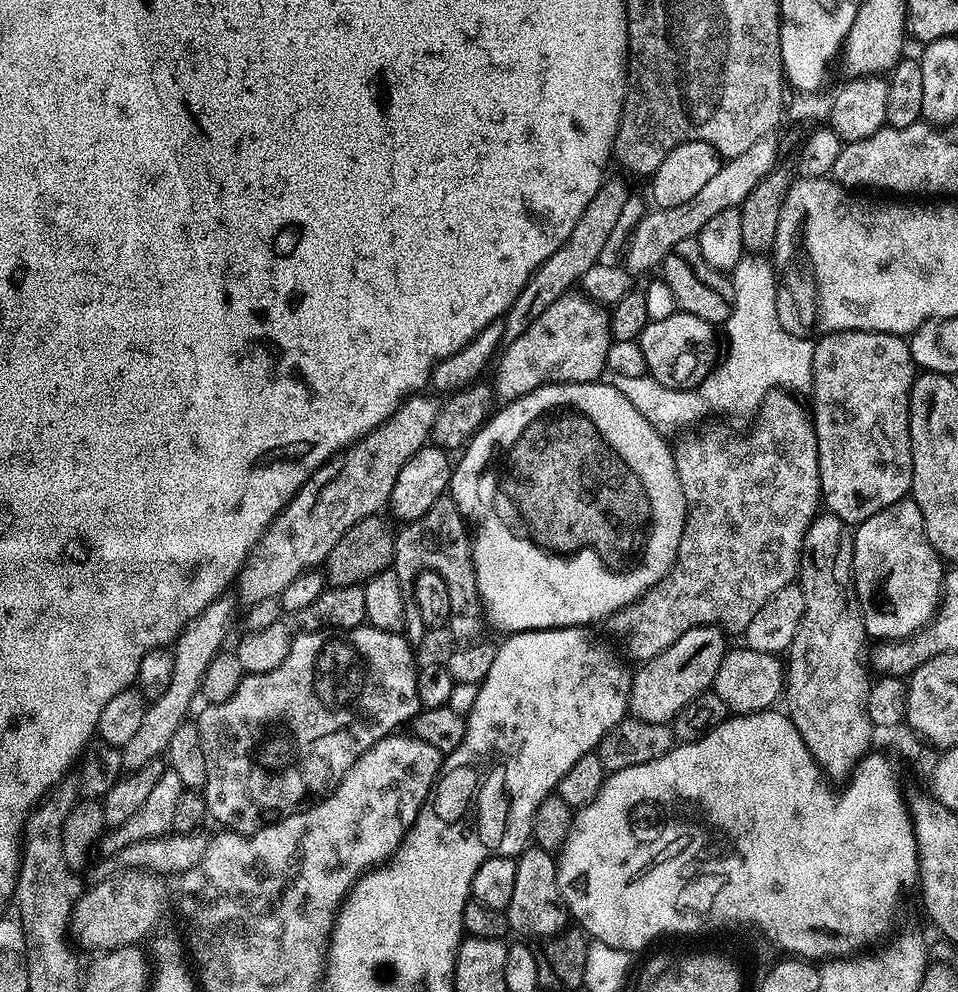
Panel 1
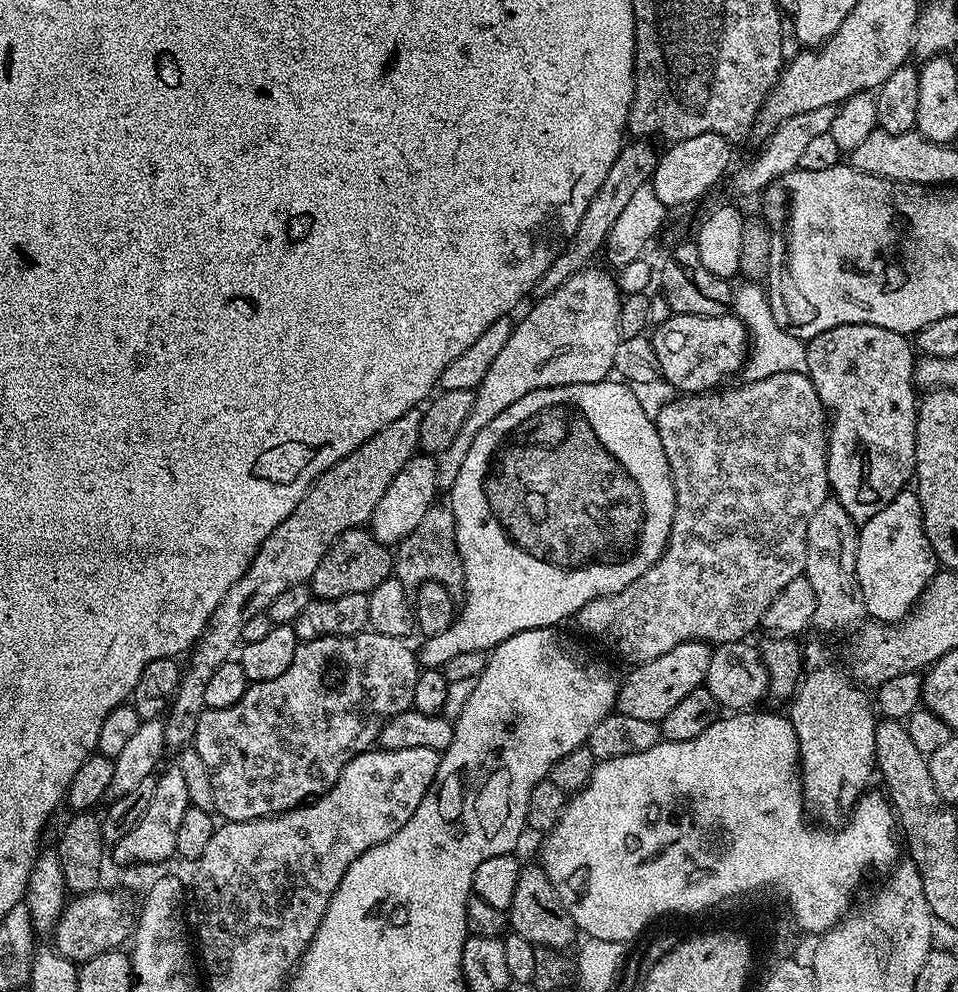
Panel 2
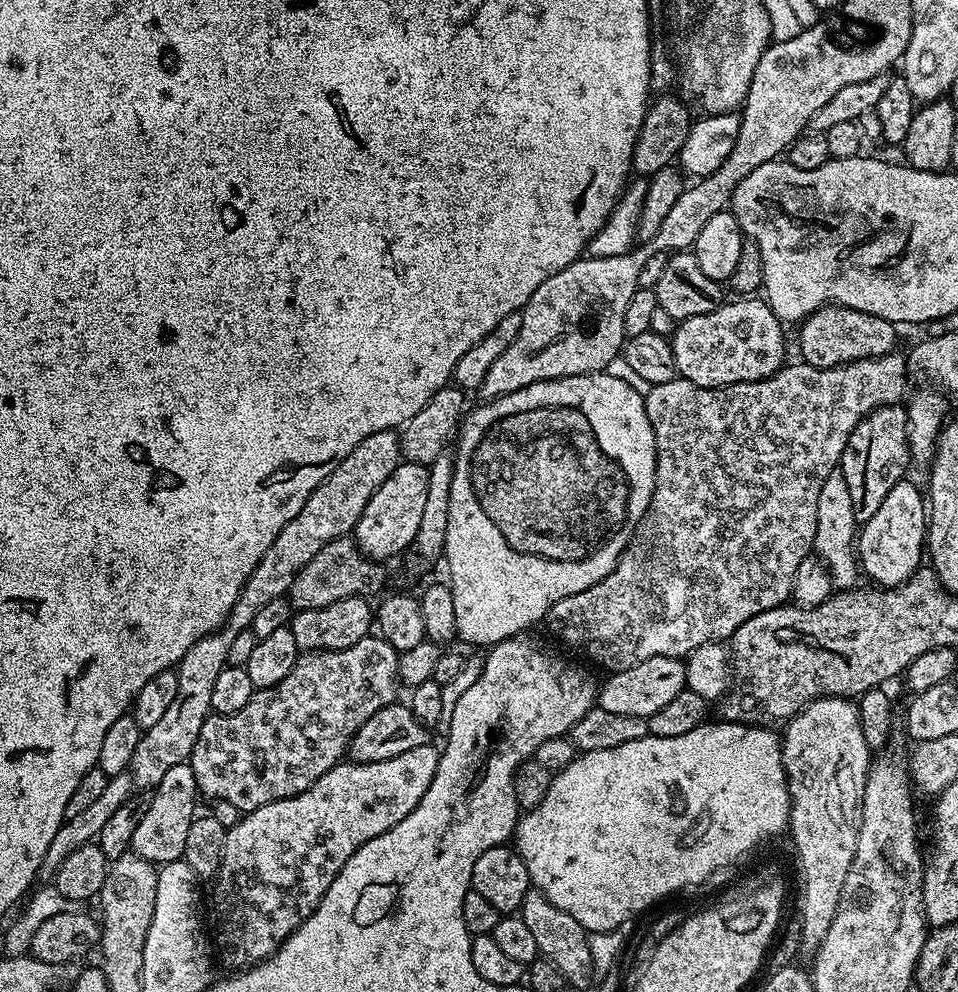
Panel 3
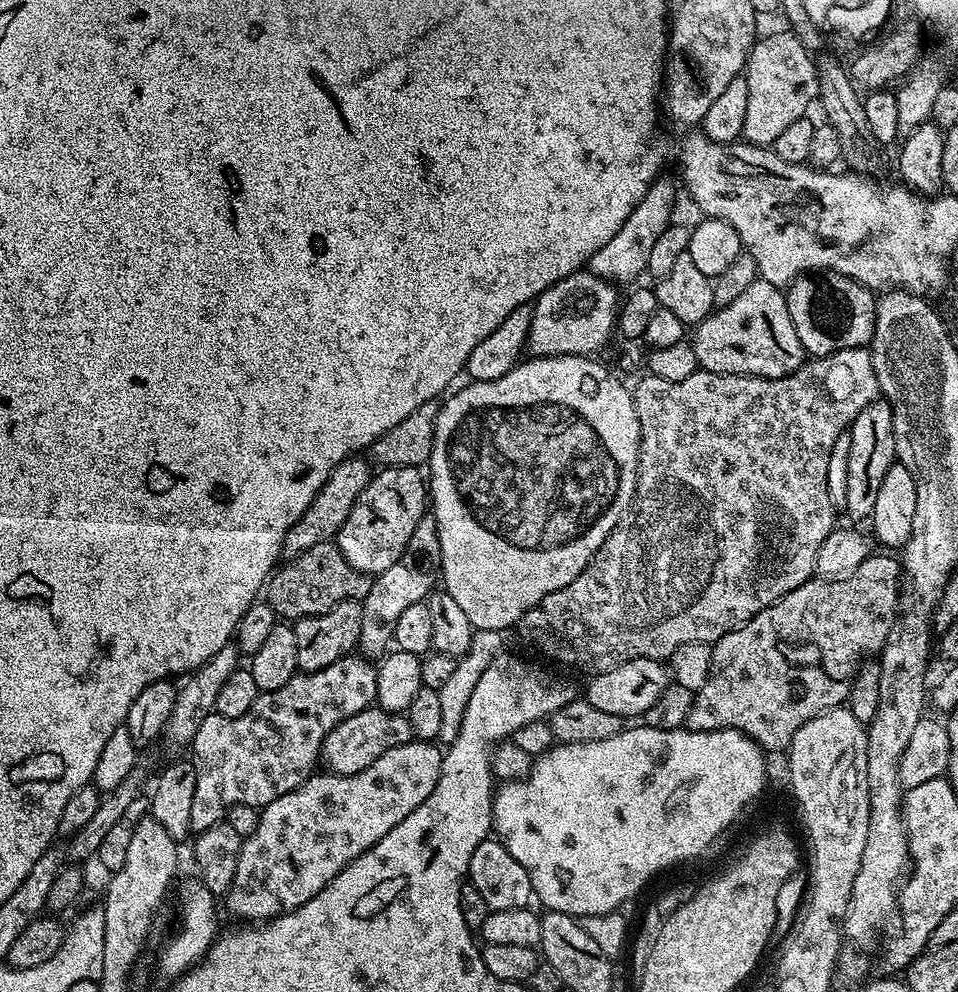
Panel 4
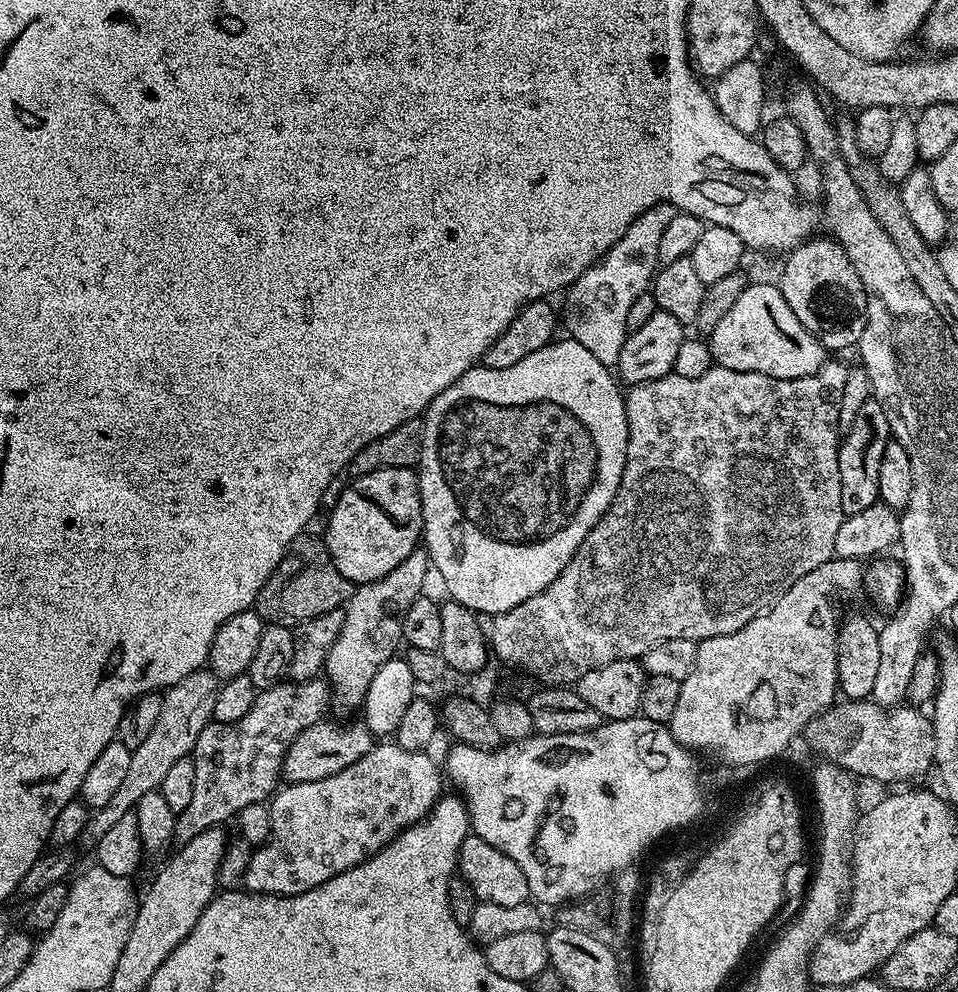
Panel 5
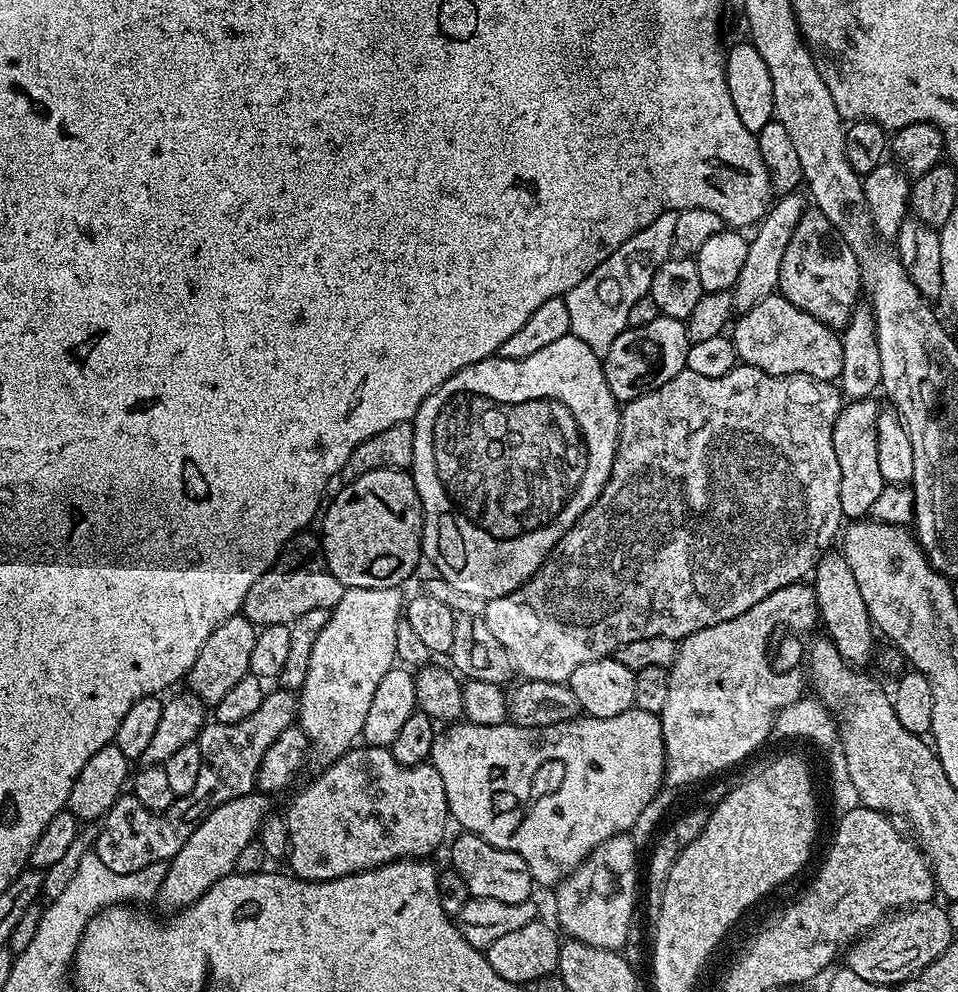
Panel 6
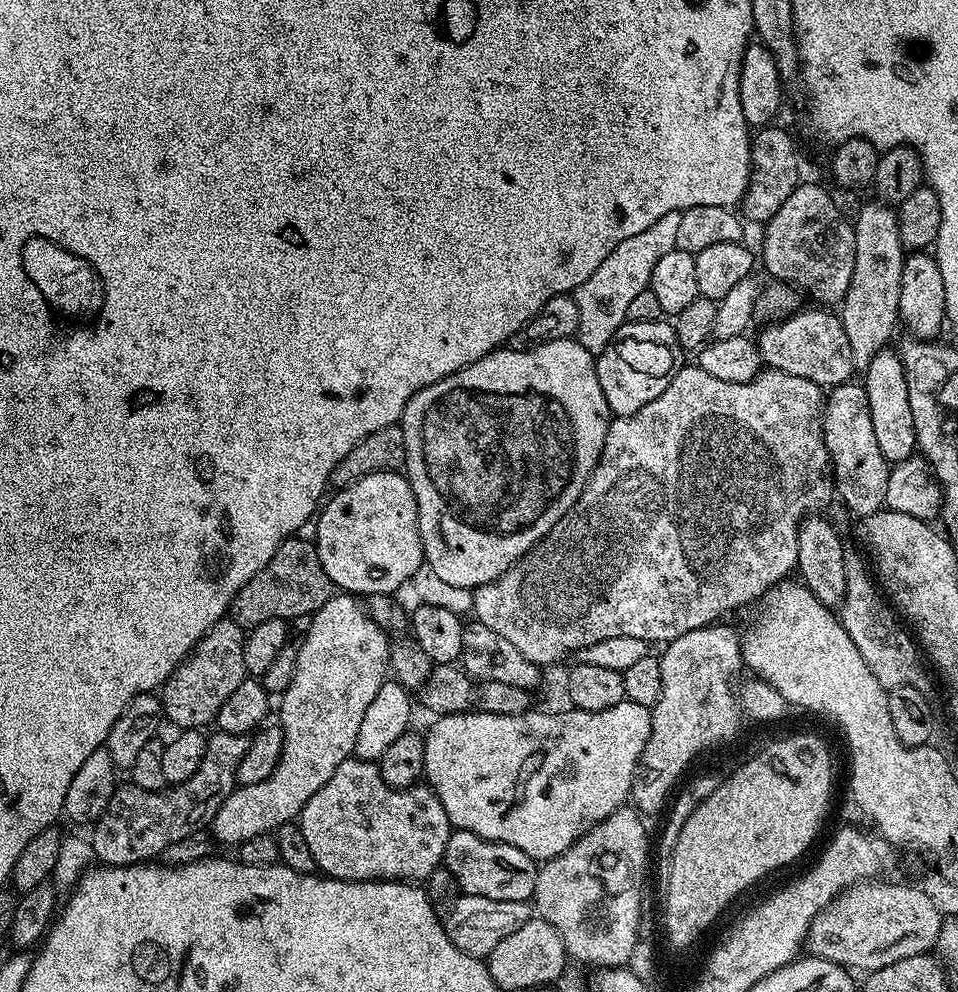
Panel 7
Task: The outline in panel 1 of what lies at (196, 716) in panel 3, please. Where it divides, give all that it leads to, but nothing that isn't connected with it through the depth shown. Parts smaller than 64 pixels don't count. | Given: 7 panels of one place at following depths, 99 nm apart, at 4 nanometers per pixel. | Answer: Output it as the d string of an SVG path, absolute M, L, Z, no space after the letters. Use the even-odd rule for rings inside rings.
M409 395L377 428L370 430L361 440L348 445L339 455L331 456L304 483L303 488L294 493L291 502L272 519L262 538L258 538L258 542L248 553L248 560L240 570L238 584L244 587L245 605L271 596L278 598L282 590L286 590L286 586L290 586L290 582L298 578L298 574L323 565L330 550L334 550L338 538L342 538L342 534L346 534L350 526L362 522L362 518L377 515L383 509L380 507L383 504L385 507L391 501L394 482L398 482L398 473L401 472L402 466L406 466L406 462L410 462L410 458L414 458L414 454L418 454L418 450L429 443L434 430L438 404L424 395Z

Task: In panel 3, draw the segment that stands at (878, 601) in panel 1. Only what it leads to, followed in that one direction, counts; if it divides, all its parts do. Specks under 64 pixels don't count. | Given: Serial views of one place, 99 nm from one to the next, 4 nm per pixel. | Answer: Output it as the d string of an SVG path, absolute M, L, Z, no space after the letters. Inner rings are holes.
M899 480L890 489L890 494L878 506L874 518L863 521L858 532L858 564L865 577L869 576L873 585L896 588L904 584L922 567L926 556L926 537L928 535L928 514L926 496L910 482Z

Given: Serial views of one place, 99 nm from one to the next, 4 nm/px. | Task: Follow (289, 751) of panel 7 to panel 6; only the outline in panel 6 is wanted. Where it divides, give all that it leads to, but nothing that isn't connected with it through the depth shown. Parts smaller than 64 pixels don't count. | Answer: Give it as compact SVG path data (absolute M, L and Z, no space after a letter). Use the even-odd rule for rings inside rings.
M345 588L340 601L330 609L322 634L314 640L306 682L302 682L298 693L298 726L306 734L314 756L316 752L320 766L333 764L363 737L374 690L378 690L378 682L397 663L398 622L406 607L406 596L402 593L400 588ZM252 791L242 798L230 798L230 802L222 802L201 824L194 834L186 838L182 850L172 861L167 863L166 882L162 882L159 903L164 903L168 910L183 910L202 898L214 882L233 875L236 872L238 854L242 854L245 846L260 835L260 827L270 813L269 797L259 791Z

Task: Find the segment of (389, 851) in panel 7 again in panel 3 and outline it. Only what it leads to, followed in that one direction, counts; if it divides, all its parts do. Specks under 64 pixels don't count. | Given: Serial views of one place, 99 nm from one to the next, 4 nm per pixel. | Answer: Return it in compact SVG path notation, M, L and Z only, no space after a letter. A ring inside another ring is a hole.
M434 744L417 746L415 750L406 750L406 754L398 754L398 758L386 758L382 762L335 764L314 786L302 790L302 794L258 806L253 812L241 815L240 821L225 831L220 871L212 890L217 894L218 912L214 944L219 961L221 958L228 970L247 970L274 955L284 940L314 914L350 854L370 842L370 838L386 834L390 826L398 826L422 802L422 794L430 790L440 761L441 749Z

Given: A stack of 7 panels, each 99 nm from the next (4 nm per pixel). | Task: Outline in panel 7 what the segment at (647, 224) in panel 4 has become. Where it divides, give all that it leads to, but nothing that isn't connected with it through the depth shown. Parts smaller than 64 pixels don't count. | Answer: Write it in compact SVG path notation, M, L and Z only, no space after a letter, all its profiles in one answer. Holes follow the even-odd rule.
M679 212L662 214L662 218L658 218L654 226L646 226L642 234L634 234L634 238L618 242L618 246L606 254L598 270L594 270L594 274L590 274L590 278L586 278L586 282L576 288L574 299L578 306L578 330L575 339L580 341L587 352L599 354L628 320L626 310L630 307L630 301L637 294L649 291L654 265L665 254L676 249L679 217Z

